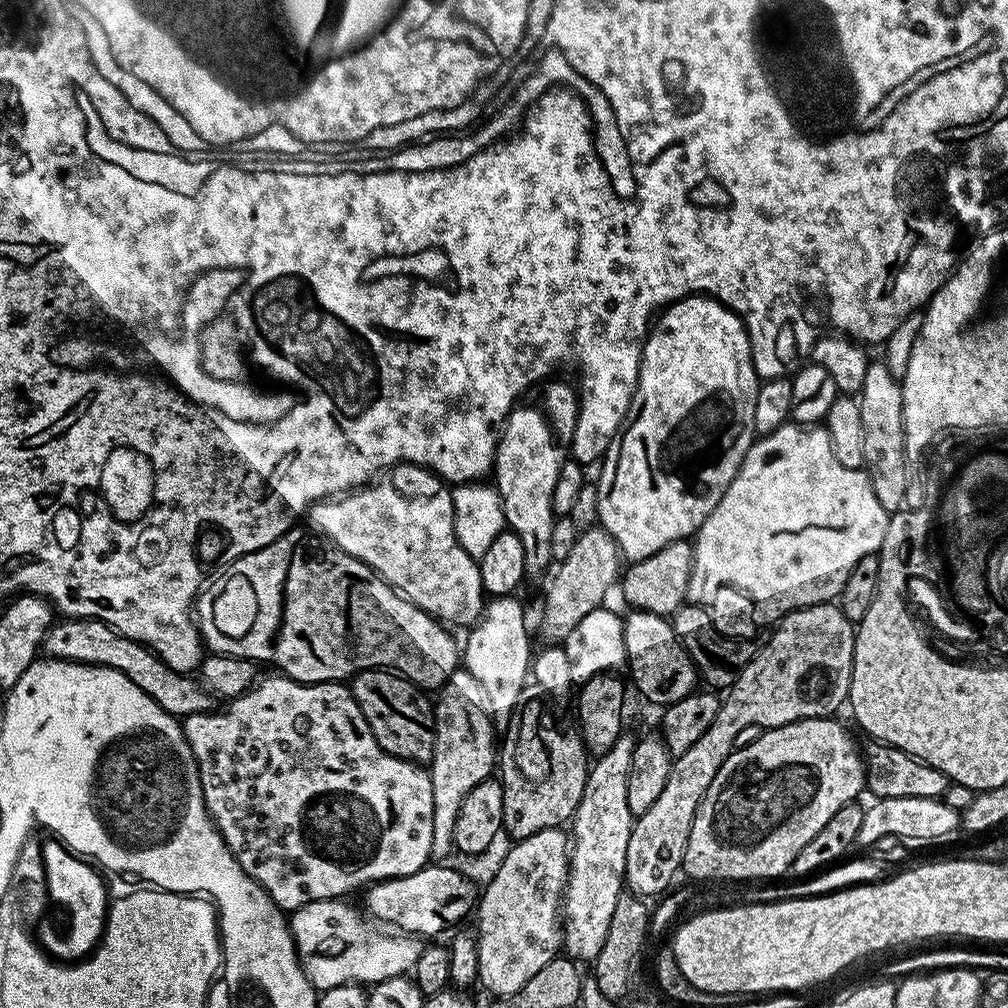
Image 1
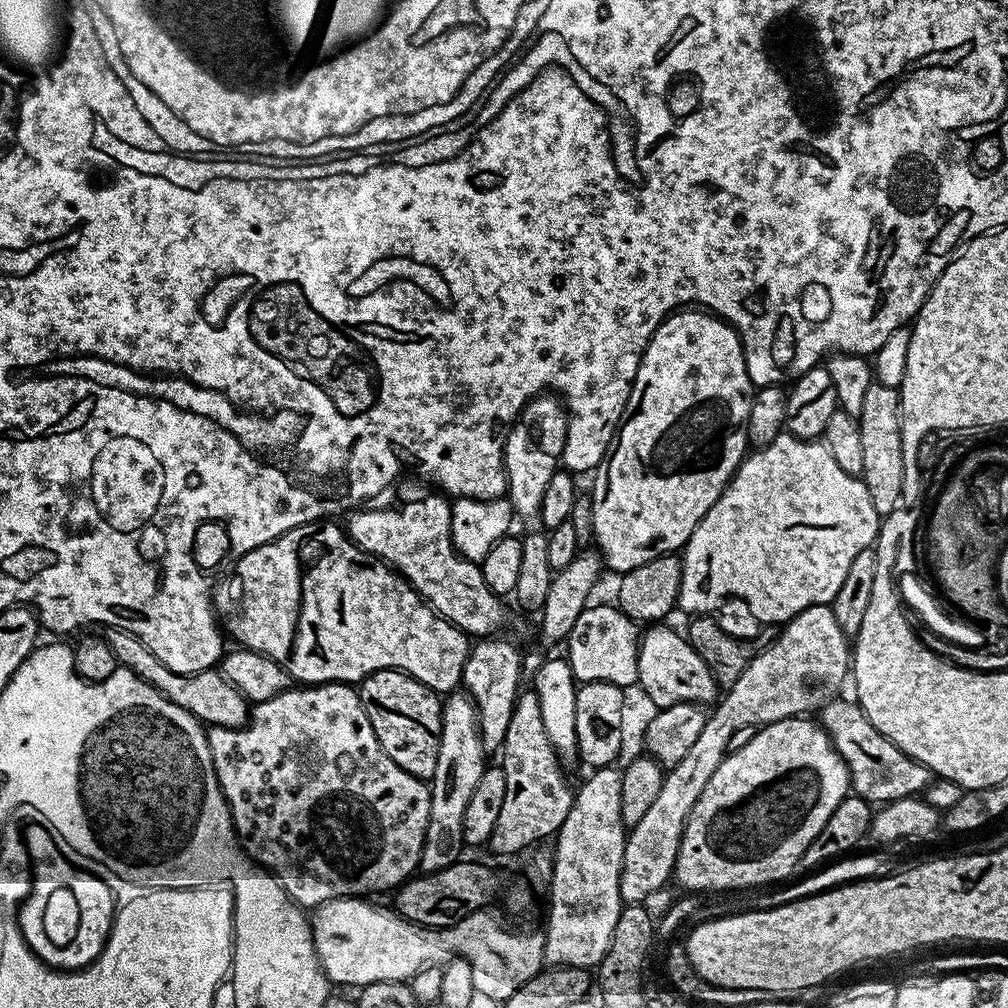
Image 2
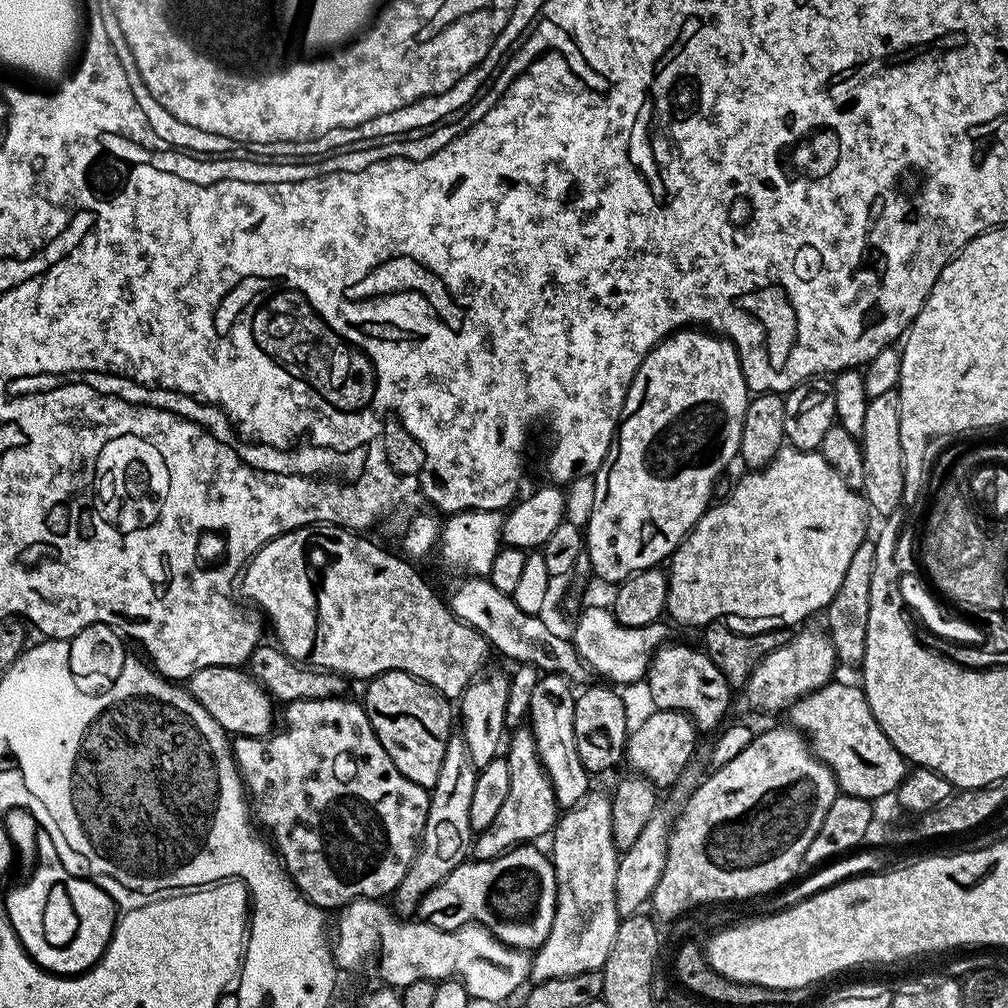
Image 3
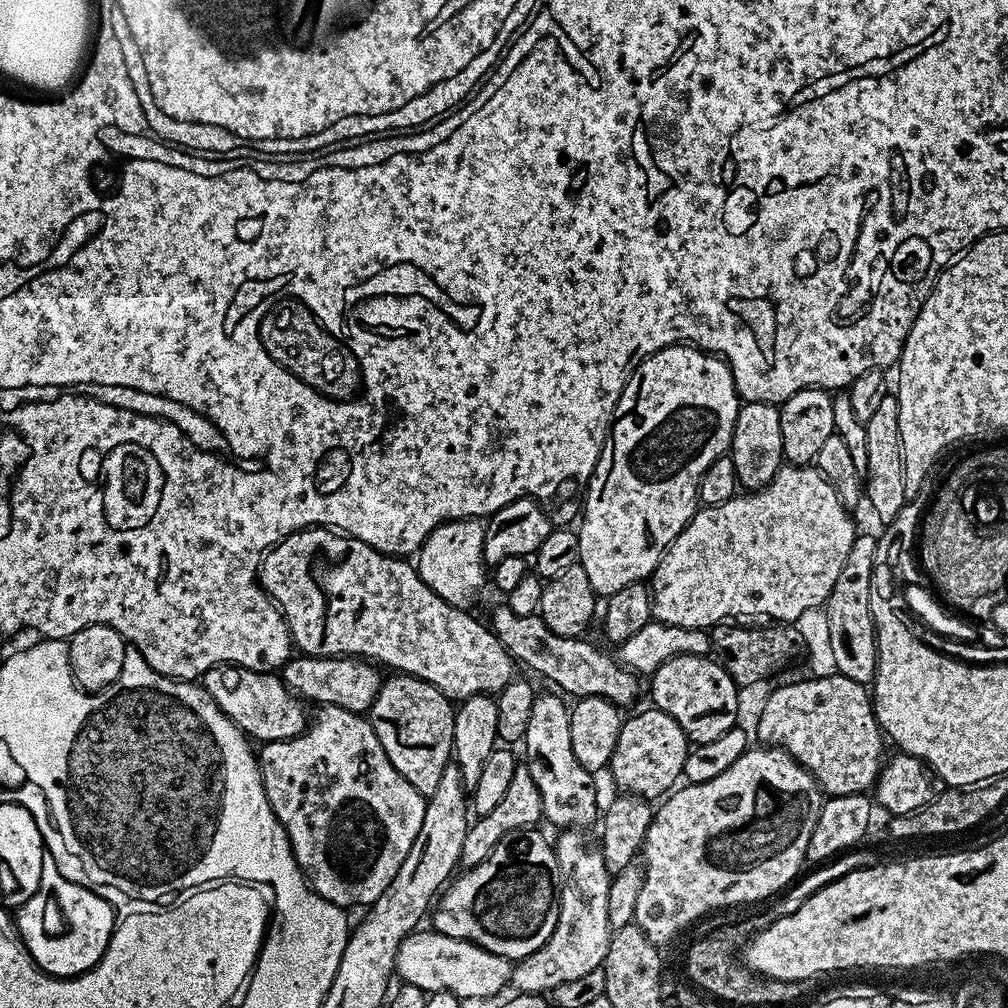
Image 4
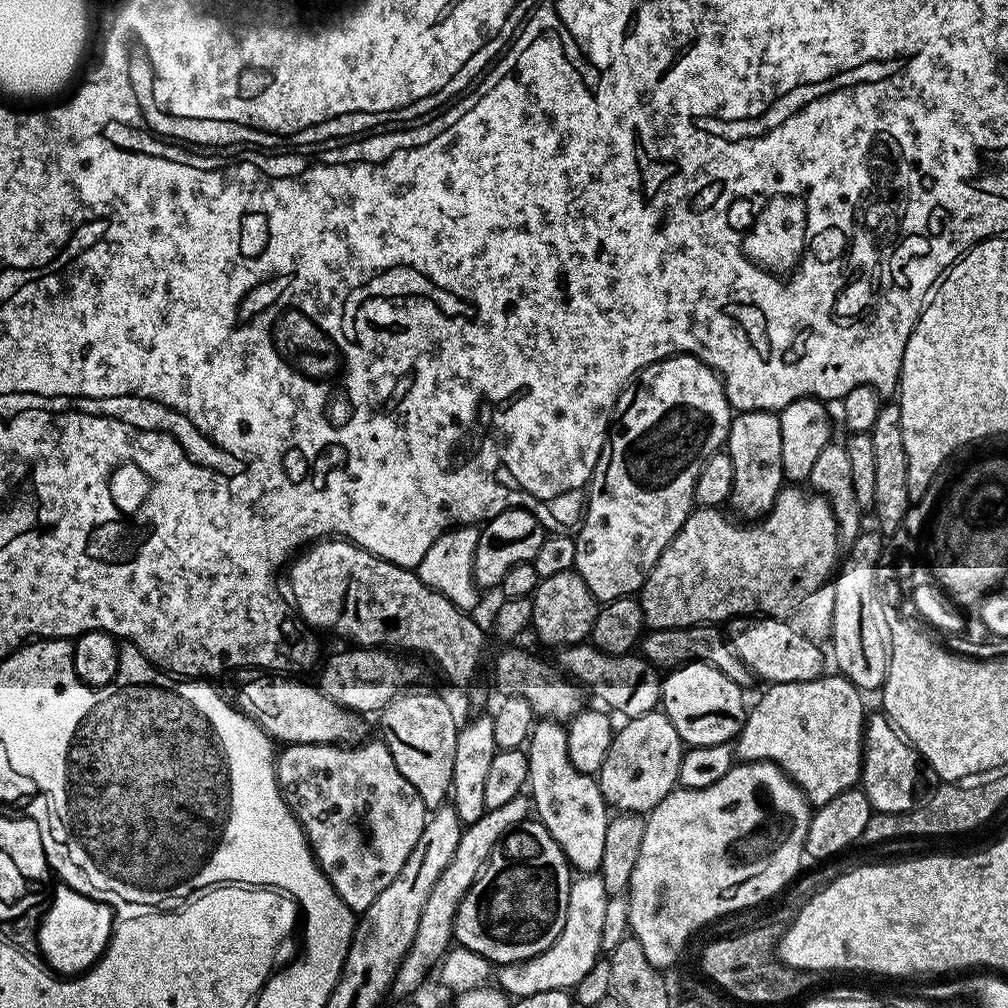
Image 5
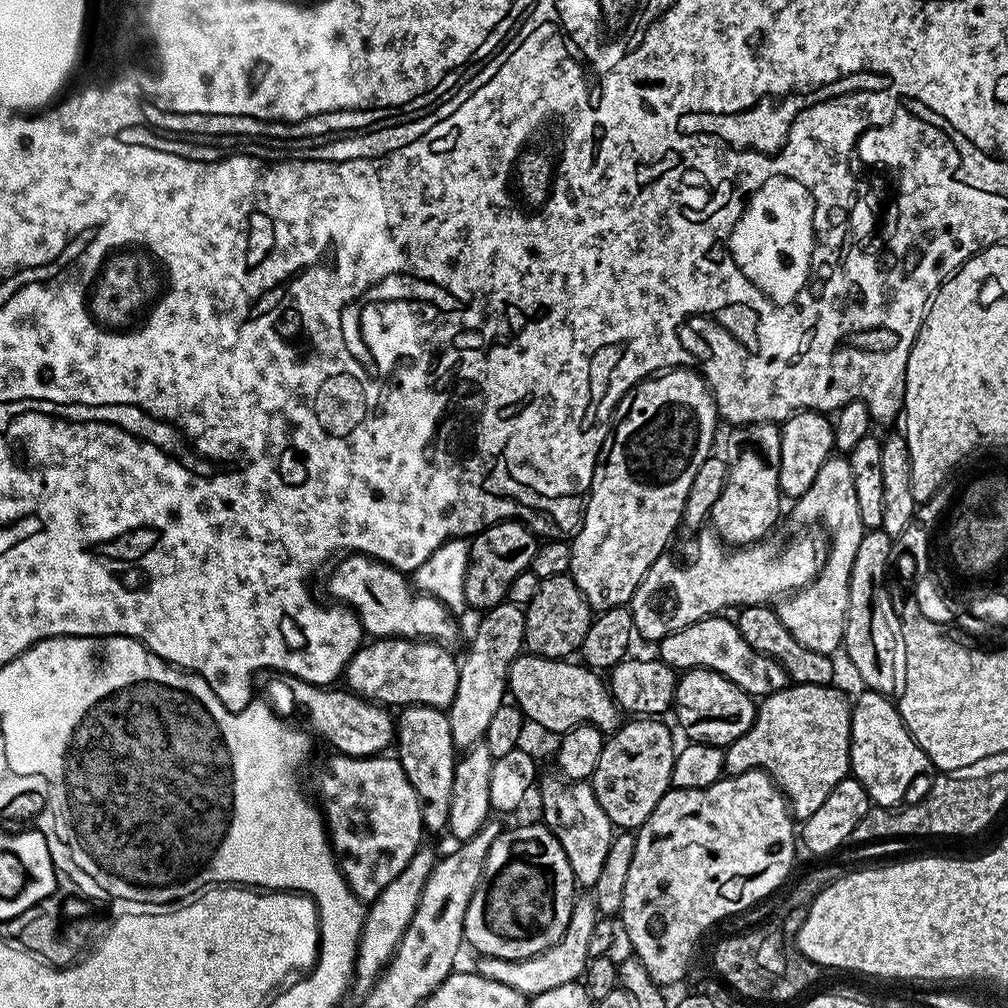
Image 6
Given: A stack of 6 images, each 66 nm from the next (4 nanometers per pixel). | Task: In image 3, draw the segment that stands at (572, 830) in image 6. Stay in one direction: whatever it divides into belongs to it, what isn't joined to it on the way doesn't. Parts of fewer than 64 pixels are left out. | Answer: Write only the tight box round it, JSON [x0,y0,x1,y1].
[528,675,590,810]

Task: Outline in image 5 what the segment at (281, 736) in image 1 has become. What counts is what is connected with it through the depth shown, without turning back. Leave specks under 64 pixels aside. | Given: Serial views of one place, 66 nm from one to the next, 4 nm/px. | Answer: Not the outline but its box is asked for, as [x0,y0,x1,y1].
[276,739,426,914]

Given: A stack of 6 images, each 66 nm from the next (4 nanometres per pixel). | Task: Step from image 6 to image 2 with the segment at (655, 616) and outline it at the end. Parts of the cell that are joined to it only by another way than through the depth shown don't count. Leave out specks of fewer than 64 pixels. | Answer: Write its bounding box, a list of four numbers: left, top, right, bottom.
[679,430,881,626]

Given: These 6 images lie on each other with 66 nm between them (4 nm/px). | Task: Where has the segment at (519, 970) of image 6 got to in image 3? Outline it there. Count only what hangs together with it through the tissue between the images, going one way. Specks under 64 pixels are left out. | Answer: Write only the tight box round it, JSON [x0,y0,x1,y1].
[530,790,622,984]

